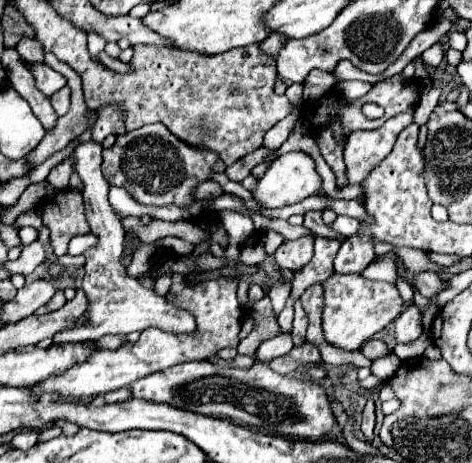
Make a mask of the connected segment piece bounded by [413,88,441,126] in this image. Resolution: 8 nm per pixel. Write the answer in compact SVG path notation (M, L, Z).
M431 88L427 94L422 94L420 103L415 110L413 122L421 126L427 123L429 115L438 105L441 90Z

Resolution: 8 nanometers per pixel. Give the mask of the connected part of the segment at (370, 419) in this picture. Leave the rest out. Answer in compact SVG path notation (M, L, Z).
M367 399L367 405L363 409L363 419L361 419L361 431L367 441L373 441L373 427L375 427L375 405L371 399Z

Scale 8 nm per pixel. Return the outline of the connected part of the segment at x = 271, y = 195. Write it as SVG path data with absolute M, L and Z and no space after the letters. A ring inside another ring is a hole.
M285 153L279 155L265 171L265 175L257 181L255 189L251 191L255 201L265 207L265 209L277 209L277 207L285 207L285 205L293 205L303 201L305 197L311 197L319 187L321 187L321 177L315 171L315 163L309 155L305 153Z

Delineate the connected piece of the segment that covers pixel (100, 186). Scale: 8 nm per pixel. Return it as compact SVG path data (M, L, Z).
M89 141L75 147L73 155L77 157L77 173L81 181L85 183L83 199L85 199L85 213L87 221L91 225L91 231L99 237L99 243L91 249L87 249L83 255L87 259L85 265L85 277L83 277L83 289L89 297L89 311L79 319L77 327L65 329L55 335L55 343L79 343L87 339L99 339L103 335L127 335L131 331L143 331L147 327L159 327L161 331L169 331L175 335L181 333L193 333L195 321L189 311L169 303L165 297L157 295L153 289L147 289L139 283L139 279L131 277L127 273L127 267L123 265L125 257L125 229L121 227L121 221L113 213L107 193L109 183L105 181L101 173L101 151L103 147Z

